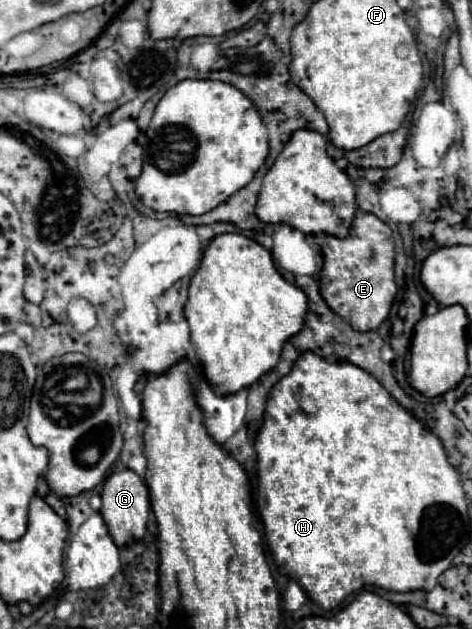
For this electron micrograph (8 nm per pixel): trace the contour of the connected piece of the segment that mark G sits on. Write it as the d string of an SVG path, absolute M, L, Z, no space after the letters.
M122 470L114 472L103 482L102 488L102 508L100 514L116 542L116 546L124 548L130 546L146 534L146 524L148 524L148 514L150 514L150 494L144 484L144 480L132 472L132 470Z

